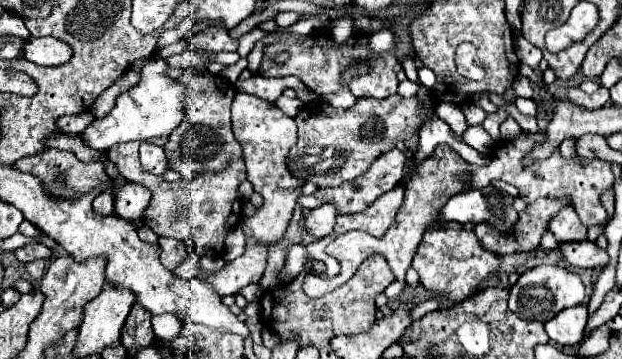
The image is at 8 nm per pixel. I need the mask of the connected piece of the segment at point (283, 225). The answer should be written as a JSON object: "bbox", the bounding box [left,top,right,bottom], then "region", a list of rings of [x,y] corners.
{"bbox":[231,92,303,246],"region":[[[237,92],[235,96],[231,112],[233,112],[233,134],[241,142],[245,154],[247,180],[253,184],[255,192],[259,192],[265,198],[259,212],[251,218],[245,218],[241,228],[247,238],[255,238],[259,244],[271,246],[285,238],[295,202],[301,196],[301,186],[303,186],[303,182],[293,178],[285,166],[285,156],[289,148],[297,142],[295,120],[283,114],[271,102],[241,92]]]}

